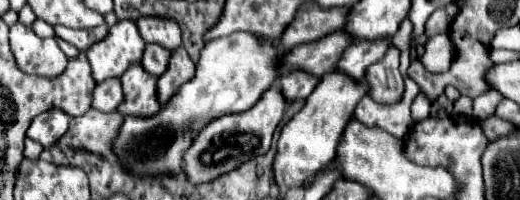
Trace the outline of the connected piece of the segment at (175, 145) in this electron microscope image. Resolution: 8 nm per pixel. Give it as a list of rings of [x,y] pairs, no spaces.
[[[247,31],[213,39],[201,51],[197,75],[181,85],[181,91],[165,109],[147,119],[125,117],[115,139],[115,153],[121,163],[139,177],[177,173],[181,169],[181,157],[189,149],[197,131],[221,115],[247,111],[269,87],[269,41],[261,41]]]

